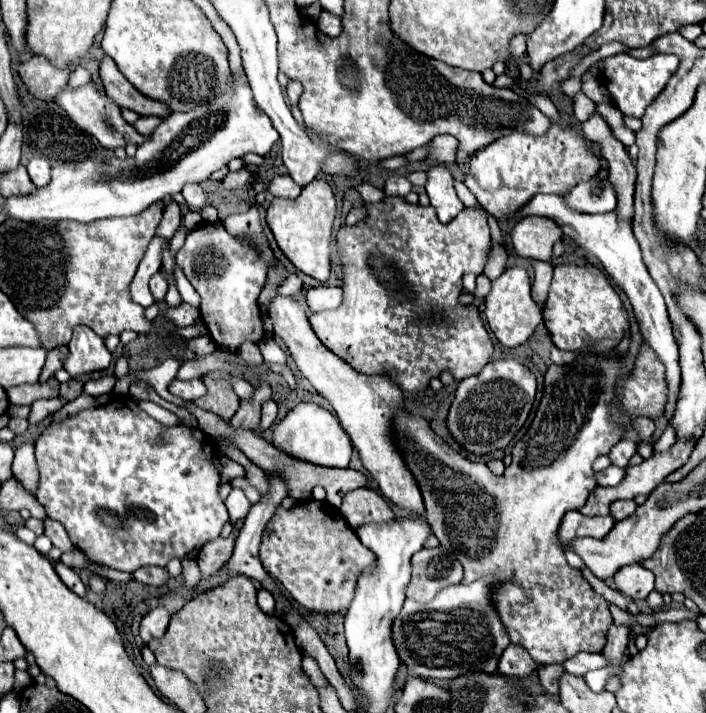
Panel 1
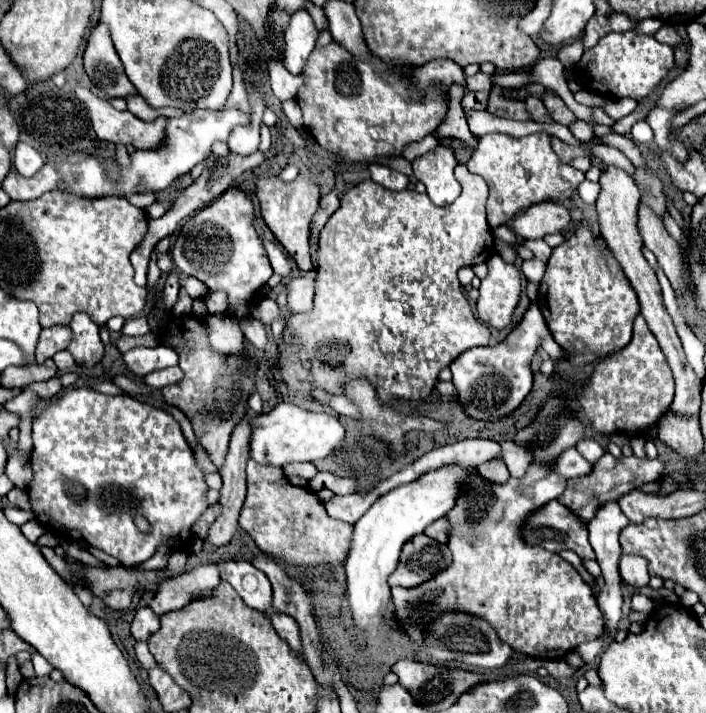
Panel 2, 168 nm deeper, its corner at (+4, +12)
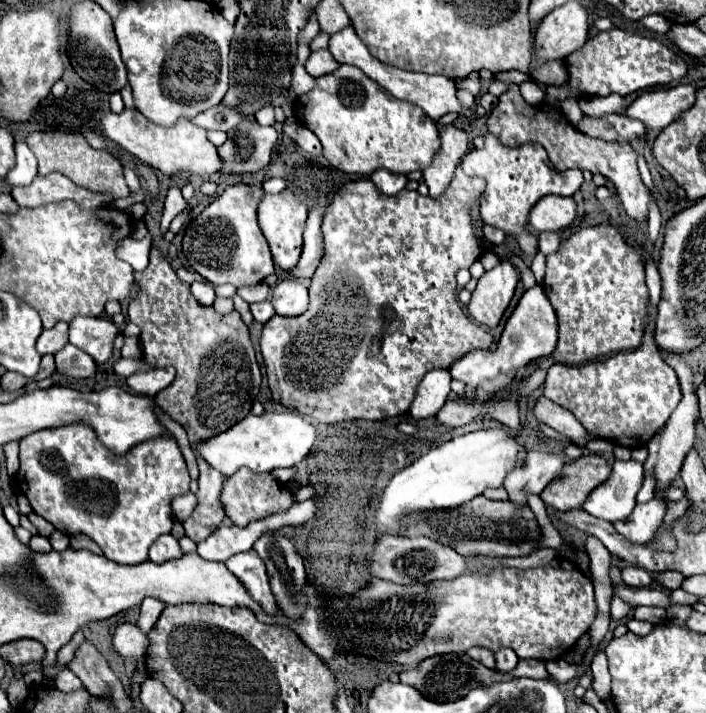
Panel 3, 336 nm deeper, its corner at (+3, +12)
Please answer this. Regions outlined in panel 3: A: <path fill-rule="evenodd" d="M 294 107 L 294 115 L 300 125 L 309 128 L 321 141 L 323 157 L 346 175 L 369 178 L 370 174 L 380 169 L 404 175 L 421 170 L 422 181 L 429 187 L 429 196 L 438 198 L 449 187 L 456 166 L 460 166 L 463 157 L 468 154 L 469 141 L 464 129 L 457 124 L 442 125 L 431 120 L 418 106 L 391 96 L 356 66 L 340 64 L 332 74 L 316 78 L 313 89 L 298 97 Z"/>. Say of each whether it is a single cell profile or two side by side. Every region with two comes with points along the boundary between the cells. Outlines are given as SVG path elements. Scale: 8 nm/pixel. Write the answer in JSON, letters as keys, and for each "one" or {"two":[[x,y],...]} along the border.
{"A":{"two":[[436,122],[440,145],[431,161],[422,171]]}}

